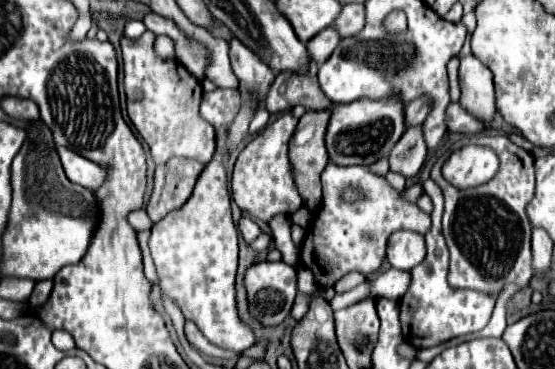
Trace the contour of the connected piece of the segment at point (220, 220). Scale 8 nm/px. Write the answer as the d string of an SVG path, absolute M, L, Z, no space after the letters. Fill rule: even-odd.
M237 89L205 91L201 97L201 117L213 123L217 149L213 159L197 177L191 197L179 209L171 211L151 229L151 257L157 267L161 291L177 301L185 319L191 319L205 339L221 349L243 353L255 341L253 331L239 319L235 307L235 273L237 273L237 227L231 217L231 199L227 191L227 129L241 109L241 93Z

